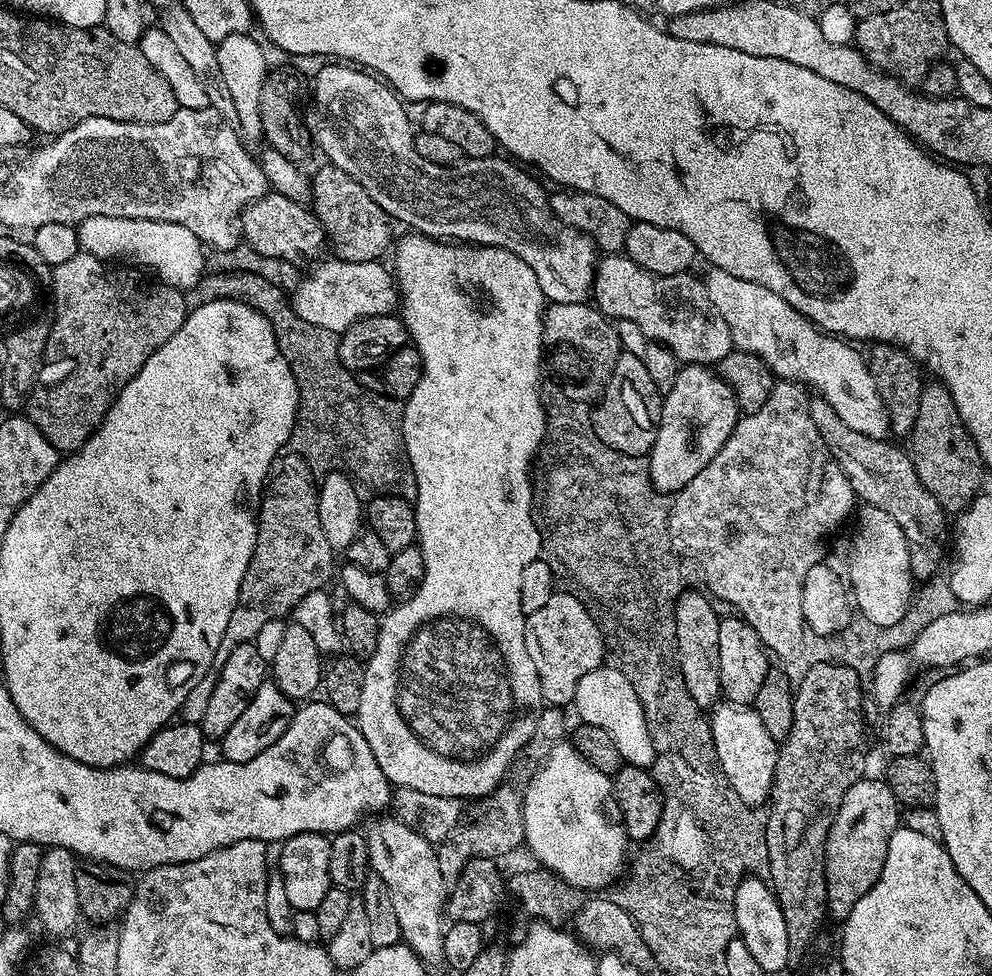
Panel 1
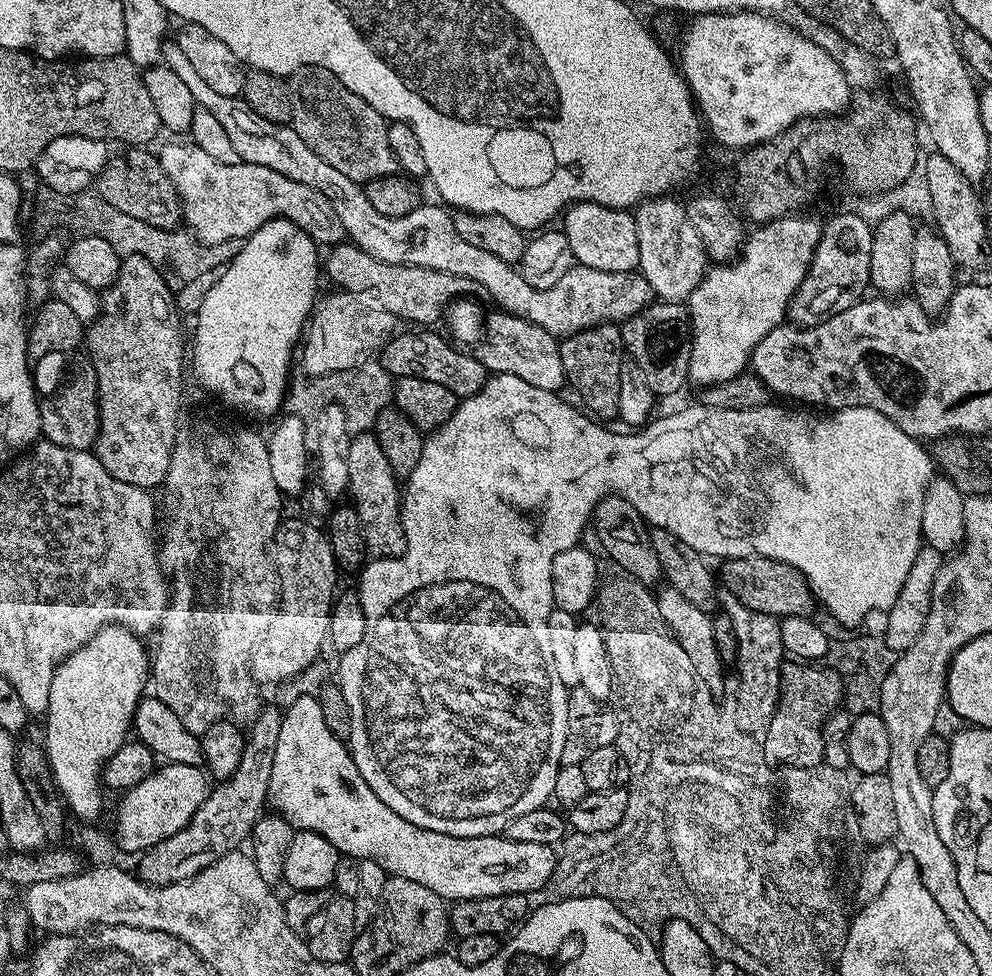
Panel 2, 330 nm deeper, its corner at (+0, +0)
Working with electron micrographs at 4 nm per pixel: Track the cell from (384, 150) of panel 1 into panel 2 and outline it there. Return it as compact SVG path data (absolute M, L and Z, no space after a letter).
M315 64L302 66L287 77L288 89L292 95L291 127L318 154L326 158L330 166L335 166L361 182L378 179L380 176L395 176L398 172L396 155L390 150L388 137L389 121L385 120L370 102L363 100L354 90L342 86L330 70Z

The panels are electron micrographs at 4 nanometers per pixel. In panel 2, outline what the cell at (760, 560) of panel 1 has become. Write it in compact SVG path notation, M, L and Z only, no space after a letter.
M732 598L729 602L727 619L737 634L738 651L734 658L740 662L740 685L736 688L737 700L732 708L734 723L746 738L763 741L780 702L782 669L786 663L780 620L770 614L755 612L739 598Z

